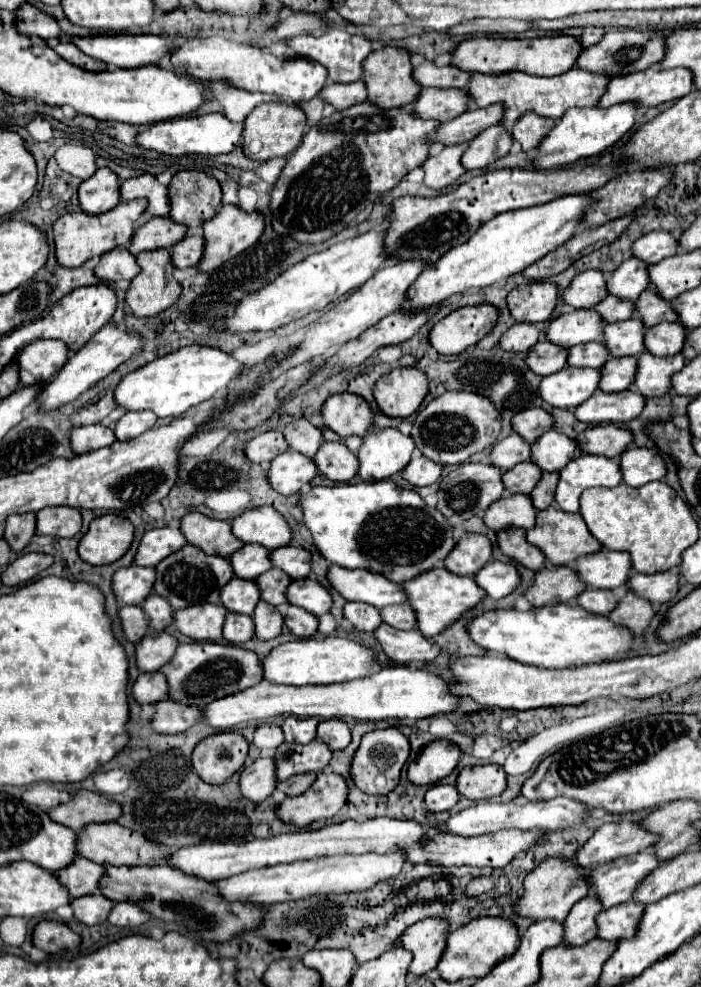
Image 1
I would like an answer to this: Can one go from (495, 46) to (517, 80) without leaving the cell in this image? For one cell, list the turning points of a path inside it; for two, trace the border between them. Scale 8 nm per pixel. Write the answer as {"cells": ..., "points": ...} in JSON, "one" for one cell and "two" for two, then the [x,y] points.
{"cells":"two","points":[[472,74],[479,72],[487,75],[498,75],[521,70],[536,76],[557,76],[567,73],[567,71],[570,71],[575,66]]}

